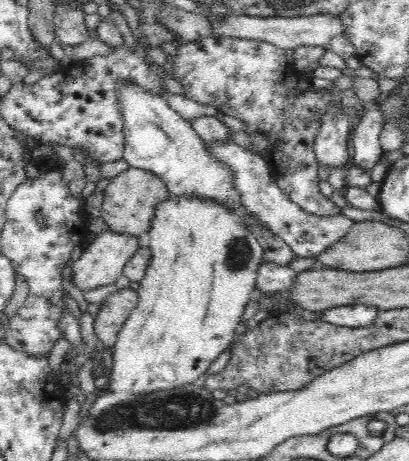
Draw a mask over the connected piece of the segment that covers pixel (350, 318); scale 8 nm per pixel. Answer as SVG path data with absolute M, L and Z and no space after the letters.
M365 305L338 306L319 312L320 320L335 326L362 328L376 322L379 311L376 308Z

